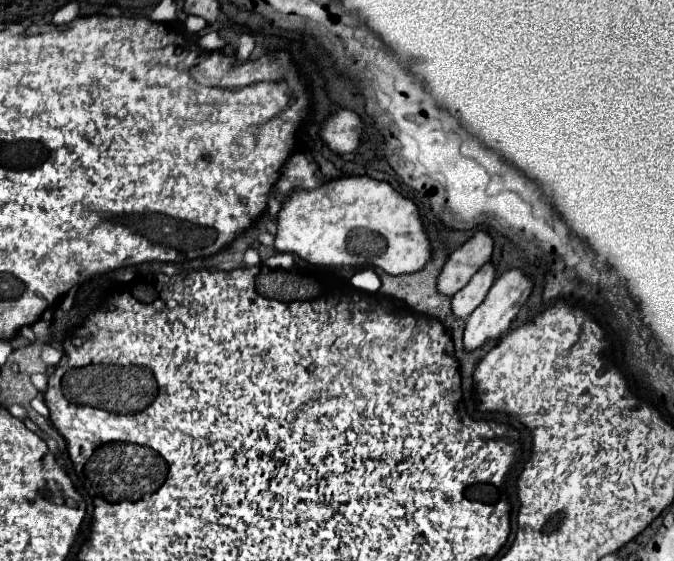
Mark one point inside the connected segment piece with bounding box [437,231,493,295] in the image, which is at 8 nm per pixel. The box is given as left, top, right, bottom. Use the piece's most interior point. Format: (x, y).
(469, 258)

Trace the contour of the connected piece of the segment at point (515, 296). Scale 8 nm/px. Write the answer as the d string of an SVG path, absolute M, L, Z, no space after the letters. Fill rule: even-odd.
M509 269L501 277L497 277L497 281L489 289L485 301L467 319L465 337L463 337L465 349L473 351L473 349L481 347L489 337L501 337L509 329L511 321L515 319L515 315L519 313L523 303L529 299L533 287L535 287L535 281L529 275L525 275L521 269Z

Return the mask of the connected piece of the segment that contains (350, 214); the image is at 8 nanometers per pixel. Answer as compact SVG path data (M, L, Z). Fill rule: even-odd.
M347 177L331 181L319 189L293 191L277 217L275 249L293 253L319 267L371 267L383 269L389 275L417 273L433 257L433 247L419 219L417 205L411 199L399 195L389 183L375 181L371 177Z

